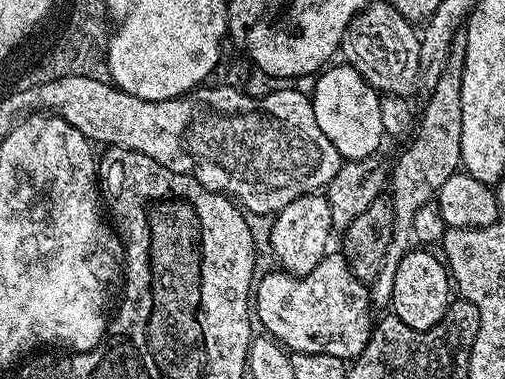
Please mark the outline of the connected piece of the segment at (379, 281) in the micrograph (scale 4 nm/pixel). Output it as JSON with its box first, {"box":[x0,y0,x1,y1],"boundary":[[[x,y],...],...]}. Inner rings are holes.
{"box":[369,32,465,307],"boundary":[[[458,32],[454,36],[452,50],[449,53],[449,58],[446,60],[446,67],[443,68],[442,76],[439,77],[439,82],[435,86],[435,90],[431,92],[428,99],[423,102],[423,108],[425,111],[422,112],[421,118],[419,114],[419,121],[416,123],[415,129],[412,131],[411,139],[413,138],[413,143],[402,152],[397,158],[397,163],[392,163],[391,166],[391,190],[393,186],[393,192],[391,192],[391,199],[394,208],[394,234],[391,236],[390,247],[387,248],[386,255],[383,256],[382,266],[377,272],[376,278],[374,278],[369,286],[369,296],[374,307],[385,306],[388,307],[393,300],[393,289],[395,288],[395,268],[399,268],[399,260],[403,260],[405,253],[411,249],[411,239],[415,234],[415,227],[418,225],[417,213],[424,208],[425,205],[432,203],[434,201],[436,192],[441,185],[445,183],[446,180],[451,180],[453,174],[458,173],[462,169],[461,165],[461,137],[463,136],[463,104],[461,103],[461,81],[463,80],[463,60],[465,59],[465,35],[464,33]]]}

